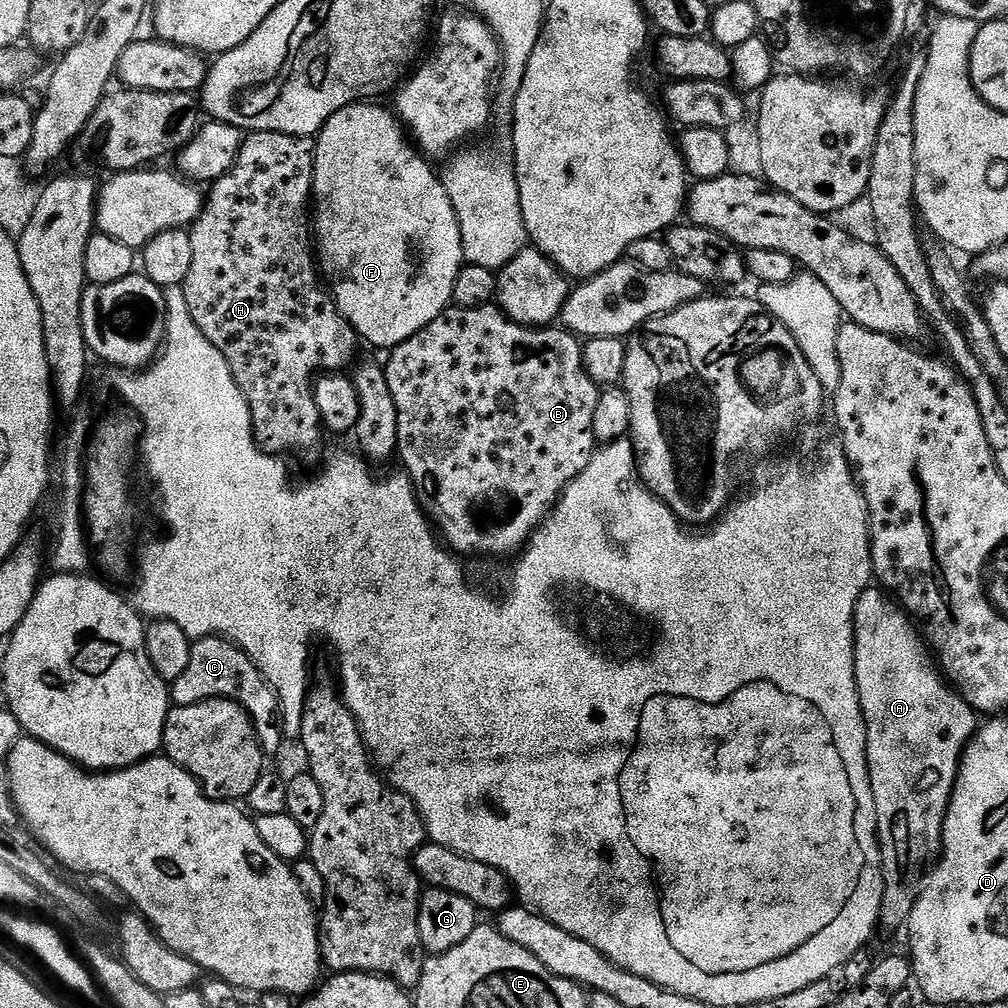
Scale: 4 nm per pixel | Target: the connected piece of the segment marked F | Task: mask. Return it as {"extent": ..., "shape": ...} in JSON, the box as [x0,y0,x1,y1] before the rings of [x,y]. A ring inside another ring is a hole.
{"extent":[312,102,466,350],"shape":[[[376,102],[347,104],[338,114],[325,122],[315,137],[316,157],[312,175],[312,199],[314,205],[314,252],[318,257],[318,268],[323,279],[332,283],[330,295],[336,302],[336,309],[356,331],[357,337],[376,348],[391,350],[406,342],[414,334],[421,332],[434,318],[438,318],[453,303],[456,294],[456,279],[466,261],[462,250],[462,230],[458,226],[458,214],[454,214],[454,202],[446,194],[446,186],[431,163],[418,151],[415,143],[406,135],[406,129],[391,111],[388,112]]]}

